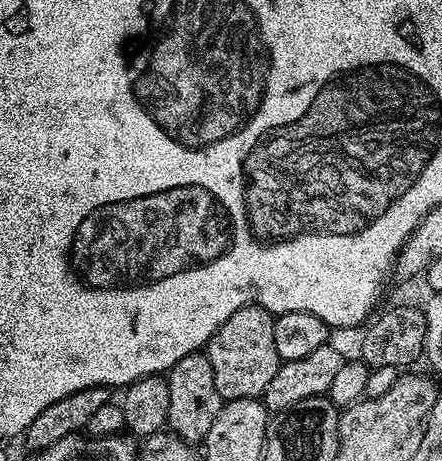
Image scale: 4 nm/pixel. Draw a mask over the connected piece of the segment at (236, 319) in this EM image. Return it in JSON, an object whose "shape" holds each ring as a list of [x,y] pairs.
{"shape":[[[257,304],[246,305],[233,311],[233,315],[221,323],[219,330],[207,342],[205,352],[209,363],[213,363],[213,383],[217,383],[217,391],[224,402],[262,398],[273,375],[277,375],[281,362],[273,340],[274,322],[275,317],[268,309]]]}

